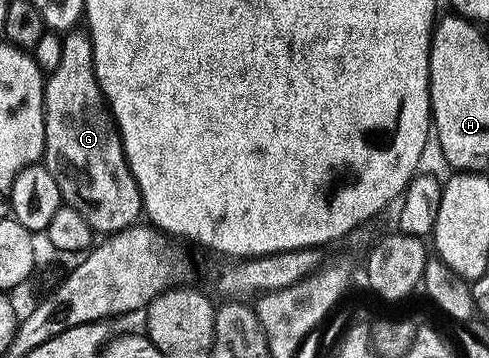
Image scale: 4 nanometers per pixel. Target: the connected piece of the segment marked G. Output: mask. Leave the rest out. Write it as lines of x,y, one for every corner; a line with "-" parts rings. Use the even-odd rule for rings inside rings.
75,28
62,34
60,65
45,79
42,95
46,129
44,165
60,188
63,203
76,208
102,236
135,225
144,214
140,188
130,171
118,125
96,80
94,49
85,29

